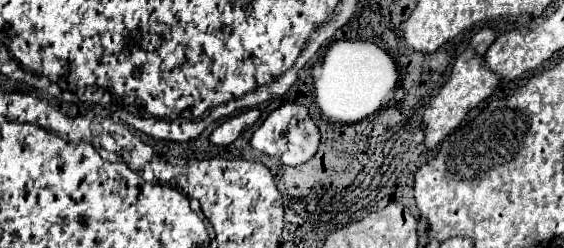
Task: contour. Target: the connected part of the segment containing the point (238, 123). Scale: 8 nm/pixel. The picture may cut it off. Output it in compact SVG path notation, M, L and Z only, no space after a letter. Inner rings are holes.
M253 108L253 110L245 110L245 112L237 114L237 116L225 120L223 124L219 124L219 126L211 132L209 142L211 142L211 144L217 144L217 146L227 146L227 144L235 142L237 136L239 136L245 128L253 126L253 124L259 120L259 116L261 116L261 112L259 112L257 108Z

